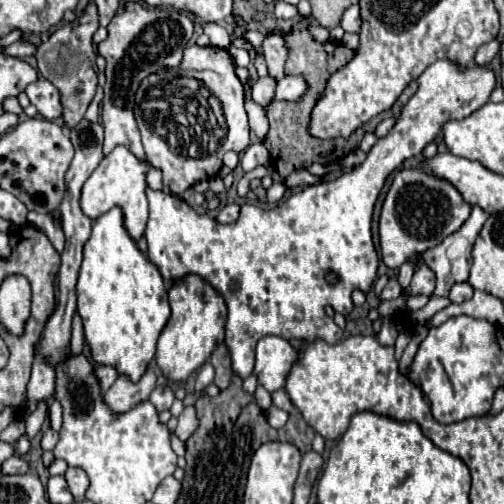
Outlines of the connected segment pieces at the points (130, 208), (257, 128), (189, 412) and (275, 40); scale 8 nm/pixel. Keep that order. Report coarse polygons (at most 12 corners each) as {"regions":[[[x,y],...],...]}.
{"regions":[[[116,146],[86,180],[82,212],[120,204],[140,240],[148,222],[150,164]],[[246,96],[244,108],[250,128],[262,140],[268,132],[268,118],[262,106]],[[194,406],[184,408],[174,434],[186,442],[196,430]],[[278,34],[262,40],[264,58],[272,78],[284,78],[288,48]]]}

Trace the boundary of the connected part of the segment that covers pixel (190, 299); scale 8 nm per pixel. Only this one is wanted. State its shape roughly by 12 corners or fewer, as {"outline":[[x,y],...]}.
{"outline":[[198,276],[174,282],[156,364],[184,382],[224,340],[226,302]]}

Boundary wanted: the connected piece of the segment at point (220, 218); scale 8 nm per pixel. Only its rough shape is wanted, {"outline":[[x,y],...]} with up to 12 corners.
{"outline":[[238,204],[224,206],[216,222],[230,224],[238,218]]}

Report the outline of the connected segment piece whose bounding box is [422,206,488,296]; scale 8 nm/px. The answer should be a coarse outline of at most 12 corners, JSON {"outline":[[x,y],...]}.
{"outline":[[472,206],[470,218],[424,264],[436,272],[434,296],[466,282],[471,252],[488,212]]}

